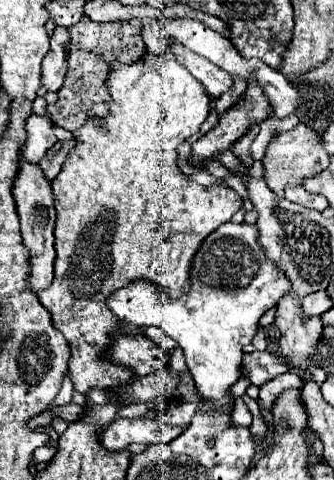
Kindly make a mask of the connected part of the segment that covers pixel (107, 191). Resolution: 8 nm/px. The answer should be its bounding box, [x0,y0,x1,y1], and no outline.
[39,47,243,397]

